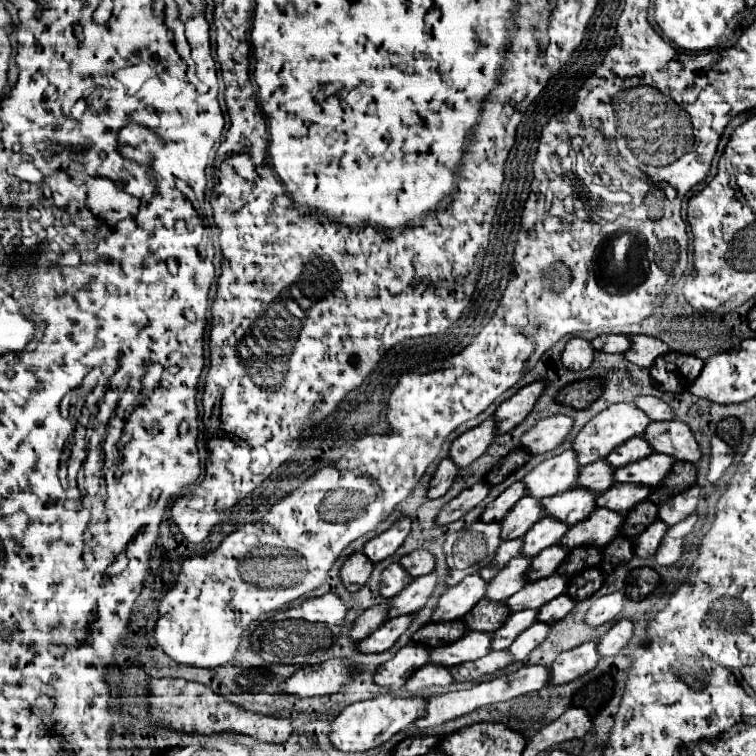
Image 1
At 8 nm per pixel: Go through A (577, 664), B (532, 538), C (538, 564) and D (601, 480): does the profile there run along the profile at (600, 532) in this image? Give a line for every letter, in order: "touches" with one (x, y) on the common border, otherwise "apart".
A: apart
B: touches (563, 534)
C: touches (563, 546)
D: apart

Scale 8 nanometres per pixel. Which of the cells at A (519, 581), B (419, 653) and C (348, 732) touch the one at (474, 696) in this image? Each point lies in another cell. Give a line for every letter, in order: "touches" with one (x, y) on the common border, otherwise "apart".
A: apart
B: apart
C: touches (420, 716)

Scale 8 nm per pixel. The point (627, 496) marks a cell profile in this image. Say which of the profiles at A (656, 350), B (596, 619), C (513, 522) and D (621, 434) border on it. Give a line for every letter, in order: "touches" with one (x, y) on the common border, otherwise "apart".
A: apart
B: apart
C: apart
D: apart

